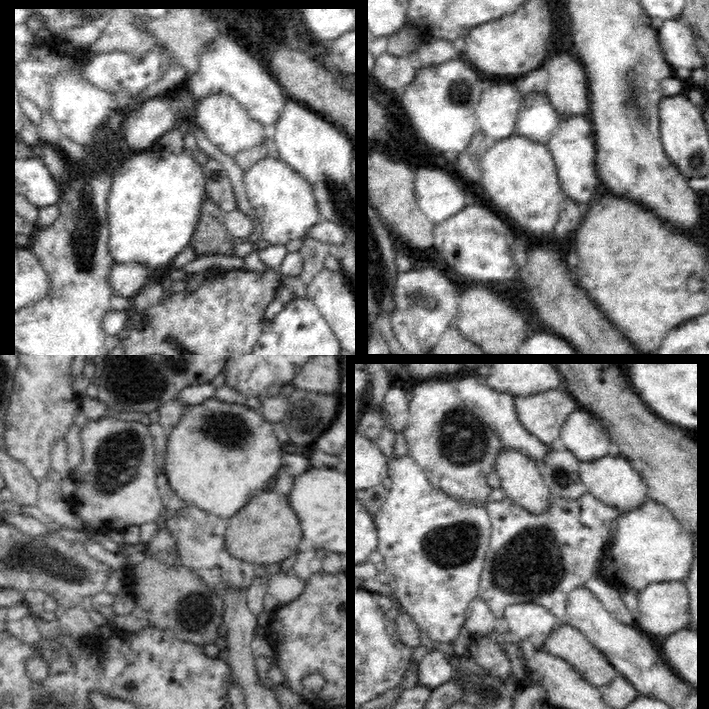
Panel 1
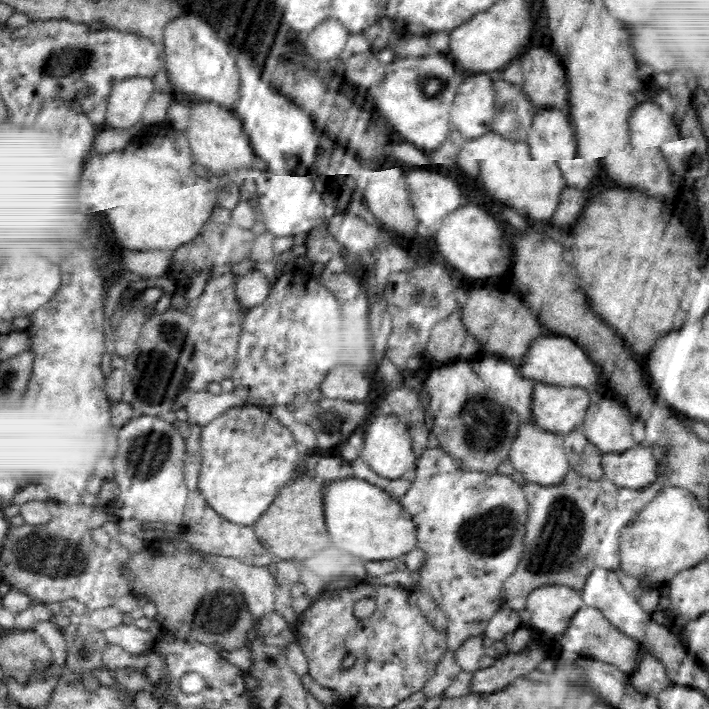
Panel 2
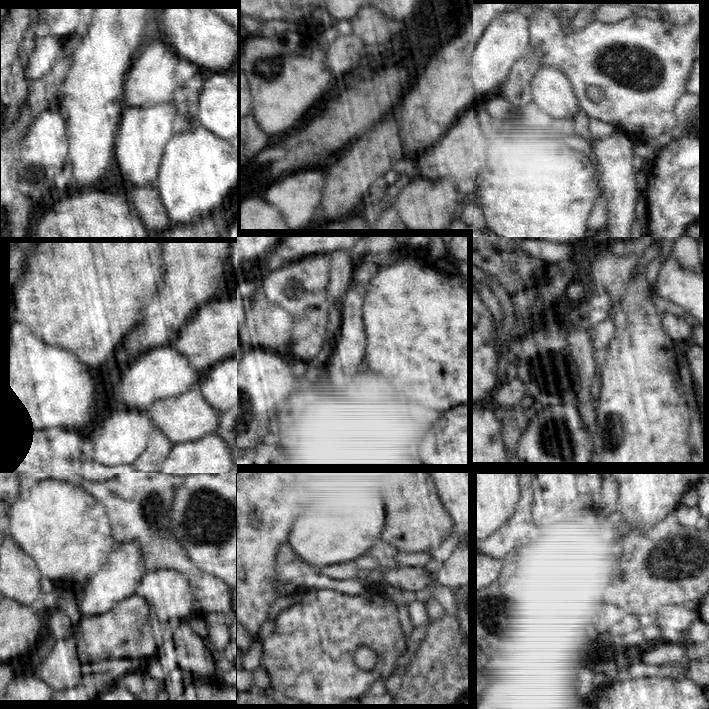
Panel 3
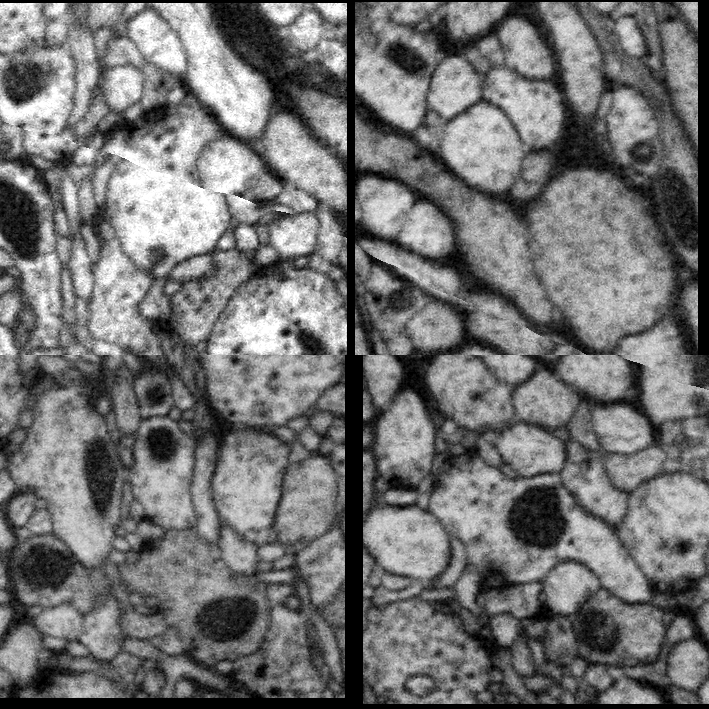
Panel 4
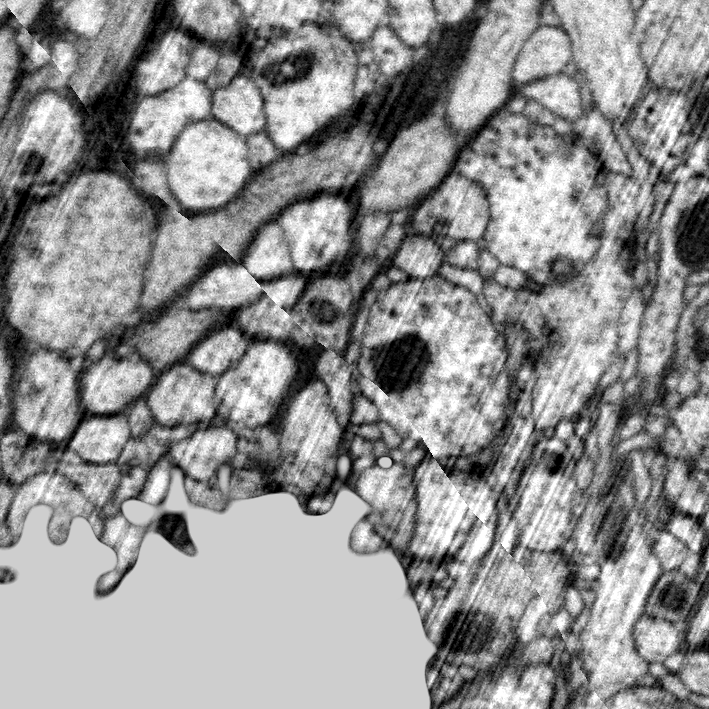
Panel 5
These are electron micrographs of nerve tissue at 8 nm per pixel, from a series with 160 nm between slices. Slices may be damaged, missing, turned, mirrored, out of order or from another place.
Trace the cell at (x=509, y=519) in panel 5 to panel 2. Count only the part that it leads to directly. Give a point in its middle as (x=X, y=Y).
(x=257, y=584)

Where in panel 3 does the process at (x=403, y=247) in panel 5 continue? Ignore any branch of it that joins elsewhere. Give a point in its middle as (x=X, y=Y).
(x=424, y=206)

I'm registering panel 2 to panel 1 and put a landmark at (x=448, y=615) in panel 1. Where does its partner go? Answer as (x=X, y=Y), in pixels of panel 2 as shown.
(x=472, y=604)

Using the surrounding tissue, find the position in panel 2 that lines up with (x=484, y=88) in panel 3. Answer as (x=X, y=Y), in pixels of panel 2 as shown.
(x=202, y=87)

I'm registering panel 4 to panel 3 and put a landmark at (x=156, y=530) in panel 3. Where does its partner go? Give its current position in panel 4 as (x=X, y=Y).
(x=579, y=532)

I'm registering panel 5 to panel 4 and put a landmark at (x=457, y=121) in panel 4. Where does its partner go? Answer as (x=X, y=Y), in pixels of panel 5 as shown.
(x=234, y=145)

